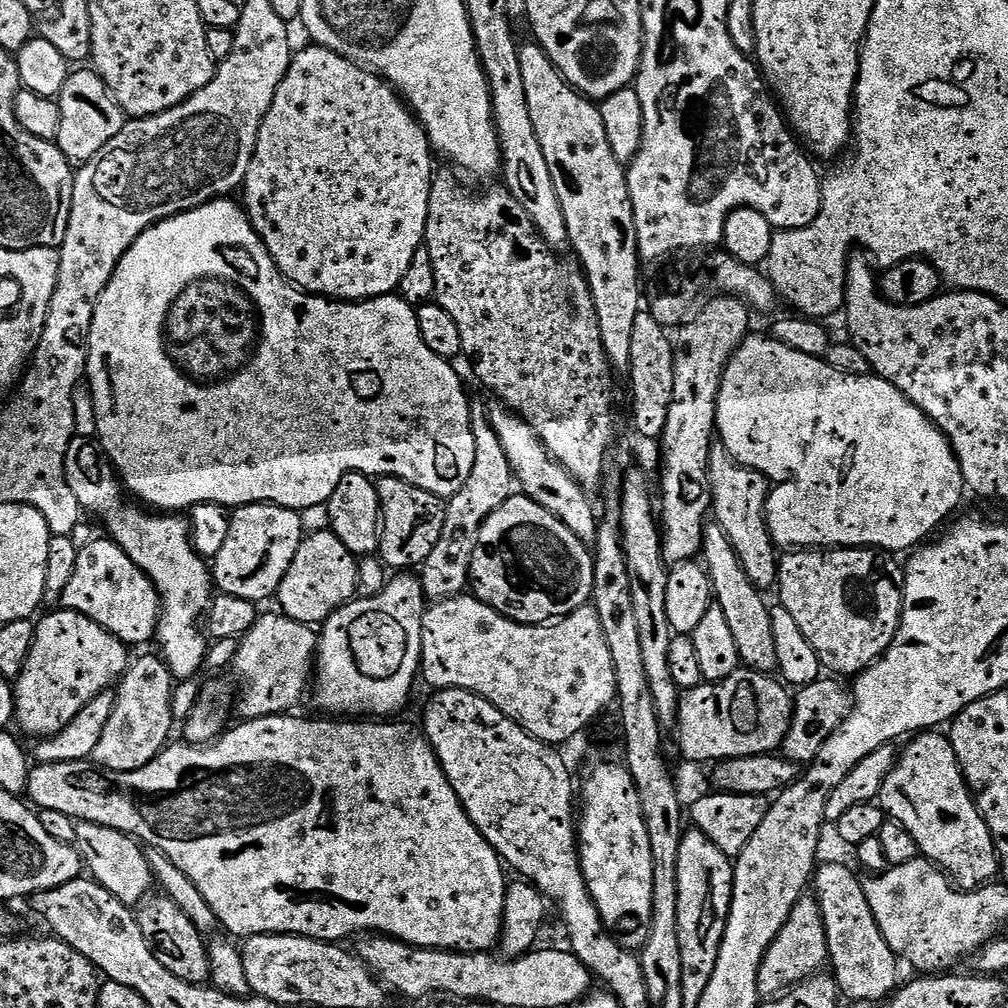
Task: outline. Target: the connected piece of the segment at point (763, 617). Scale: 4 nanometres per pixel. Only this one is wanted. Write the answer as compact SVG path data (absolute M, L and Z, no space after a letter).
M705 523L702 564L708 573L708 581L712 584L714 603L726 614L726 622L730 626L730 635L734 638L734 646L740 655L740 663L745 669L756 674L772 674L777 671L776 651L774 650L774 634L772 630L772 614L769 605L764 605L761 591L752 585L748 575L742 570L730 540L720 524Z

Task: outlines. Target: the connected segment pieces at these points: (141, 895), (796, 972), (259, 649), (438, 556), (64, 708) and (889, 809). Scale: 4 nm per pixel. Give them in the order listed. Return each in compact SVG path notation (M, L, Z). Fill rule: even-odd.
M77 823L75 847L80 853L81 861L90 871L91 879L101 884L107 892L114 894L123 904L136 906L153 891L154 877L148 865L145 849L133 837L97 824Z
M805 894L792 907L788 921L782 926L782 930L774 938L772 945L769 946L764 961L760 963L756 986L761 997L775 998L787 992L789 988L817 975L823 969L820 967L825 967L827 964L828 943L826 942L824 919L815 899L811 895Z
M260 614L256 619L256 624L253 626L249 632L245 633L243 636L239 637L238 645L236 648L236 657L232 660L232 672L236 675L235 683L238 685L238 699L235 701L234 708L238 713L240 711L239 719L241 721L245 720L257 720L258 718L266 718L267 716L279 716L281 714L291 713L300 704L300 699L304 696L304 691L309 691L310 681L314 676L314 653L318 647L318 636L315 631L309 625L298 622L297 620L291 620L289 616L283 614L275 614L276 616L266 616L266 614Z
M476 400L471 401L469 405L471 408L471 432L474 436L474 465L462 490L449 497L445 505L442 538L438 540L438 544L434 546L430 557L424 563L432 564L432 568L440 568L440 564L456 564L456 560L460 560L460 556L464 556L464 572L468 576L473 551L479 544L481 522L502 502L508 500L514 488L512 469L502 444L498 441L497 432L492 428L487 406L485 408Z
M59 610L49 616L41 615L35 621L36 633L30 646L30 654L14 680L14 720L32 738L57 736L99 692L109 691L127 672L130 665L129 645L123 644L98 622L77 612Z
M925 730L907 741L909 744L905 746L904 753L895 757L892 769L880 784L878 803L885 817L895 820L911 834L920 848L921 857L931 860L937 868L947 873L957 889L971 890L991 884L1001 875L1000 856L996 853L992 831L976 808L976 801L968 790L964 775L960 773L960 763L954 754L951 739L940 734L936 730Z

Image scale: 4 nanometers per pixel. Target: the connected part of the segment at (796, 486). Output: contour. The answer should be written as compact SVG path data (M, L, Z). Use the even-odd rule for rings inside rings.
M748 335L740 343L740 349L730 358L716 402L715 431L718 433L719 443L724 451L737 464L743 464L745 468L759 474L765 481L768 479L770 483L776 484L772 492L770 488L763 501L764 520L768 524L768 533L772 535L773 544L784 550L879 548L893 554L901 554L900 552L904 551L907 553L923 545L933 535L931 532L959 506L960 499L966 496L964 479L956 461L956 455L950 442L938 430L936 423L926 414L922 414L922 410L918 410L918 406L914 406L914 402L910 402L910 398L902 394L902 390L898 390L880 376L842 374L842 370L834 370L834 366L830 366L827 359L802 354L782 342L771 339L767 335L764 336Z

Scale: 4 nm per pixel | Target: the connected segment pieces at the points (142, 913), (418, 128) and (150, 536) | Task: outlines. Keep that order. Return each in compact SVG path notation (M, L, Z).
M152 894L139 905L136 921L142 930L142 938L146 938L146 946L174 974L174 978L182 978L182 982L190 982L199 986L209 983L208 950L202 933L196 929L194 922L182 914L182 910L174 901L163 894Z
M307 47L301 52L299 49L293 55L292 65L286 70L274 94L274 102L262 122L256 139L256 149L242 185L243 207L248 213L248 219L252 221L254 230L264 239L266 250L279 266L280 273L301 292L311 292L314 296L327 296L329 300L349 302L371 300L374 296L391 296L399 289L402 274L410 270L410 262L414 262L414 254L424 242L430 190L434 179L434 171L432 172L434 149L429 144L428 136L424 133L424 128L417 120L415 112L383 76L373 74L367 68L361 68L359 64L350 62L328 48Z
M72 437L66 450L64 473L81 509L85 513L93 512L104 523L108 531L105 533L138 570L147 574L156 588L160 595L160 620L154 640L160 643L159 655L177 681L190 679L204 664L206 636L202 631L202 617L214 599L214 581L209 565L194 550L187 519L180 514L157 514L129 499L112 461L95 439Z

